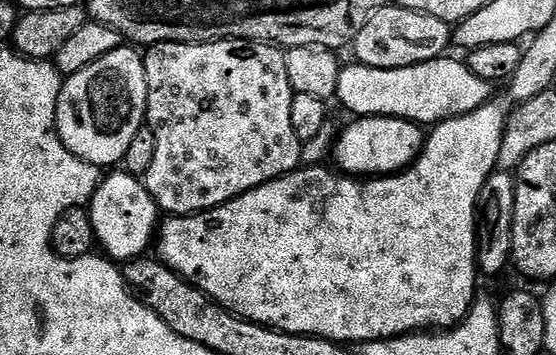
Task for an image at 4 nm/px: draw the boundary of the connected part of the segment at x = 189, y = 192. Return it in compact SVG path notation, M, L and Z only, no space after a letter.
M217 39L214 43L156 43L145 48L142 64L148 81L146 123L156 137L156 157L152 157L152 169L148 169L144 182L159 212L170 217L198 215L202 211L222 207L260 185L299 170L303 144L296 137L296 129L292 129L292 101L295 93L288 81L288 65L283 48L275 47L272 43L249 43L247 39Z

